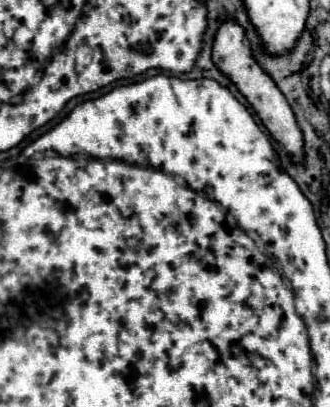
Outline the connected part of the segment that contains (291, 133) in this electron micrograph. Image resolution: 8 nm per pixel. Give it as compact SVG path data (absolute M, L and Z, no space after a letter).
M222 21L222 25L218 25L218 33L214 37L214 45L212 45L212 57L214 57L214 65L218 65L218 71L226 77L230 77L230 81L238 87L238 91L246 97L246 101L254 107L256 115L260 117L260 121L264 123L264 127L270 131L270 135L292 155L294 161L302 161L302 131L298 129L296 117L286 101L286 97L282 97L282 91L274 85L274 81L270 81L270 75L254 61L254 55L250 53L250 47L246 45L246 33L242 29L242 25L234 25L234 21Z

